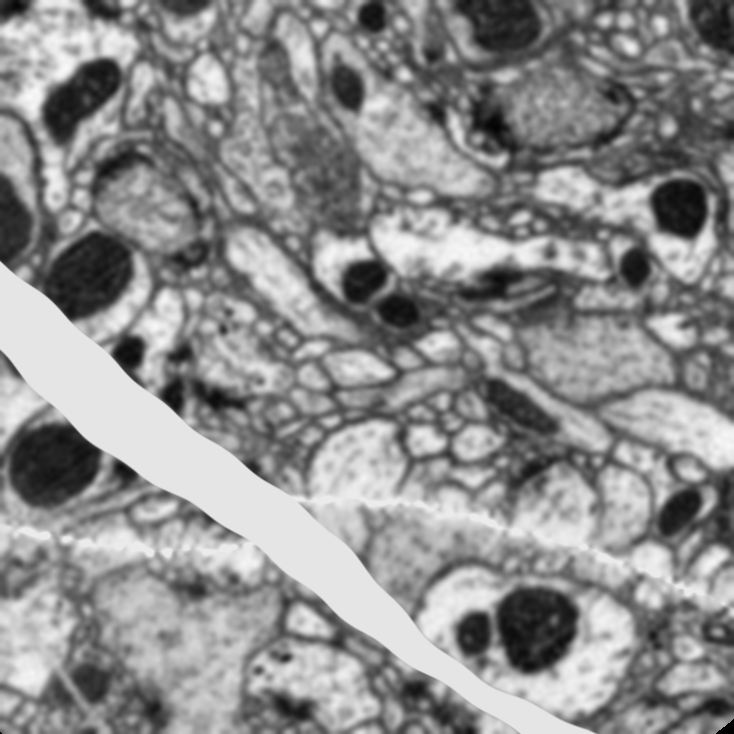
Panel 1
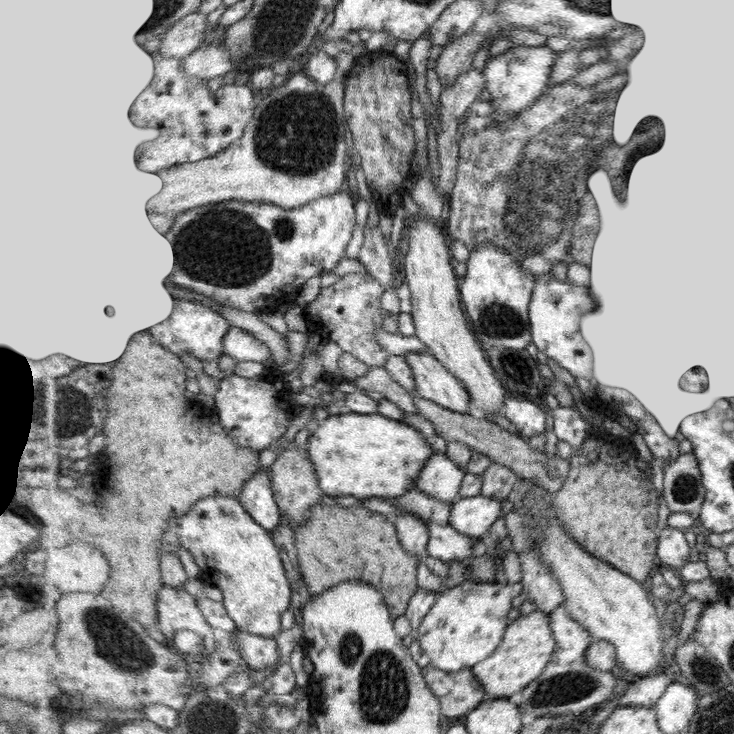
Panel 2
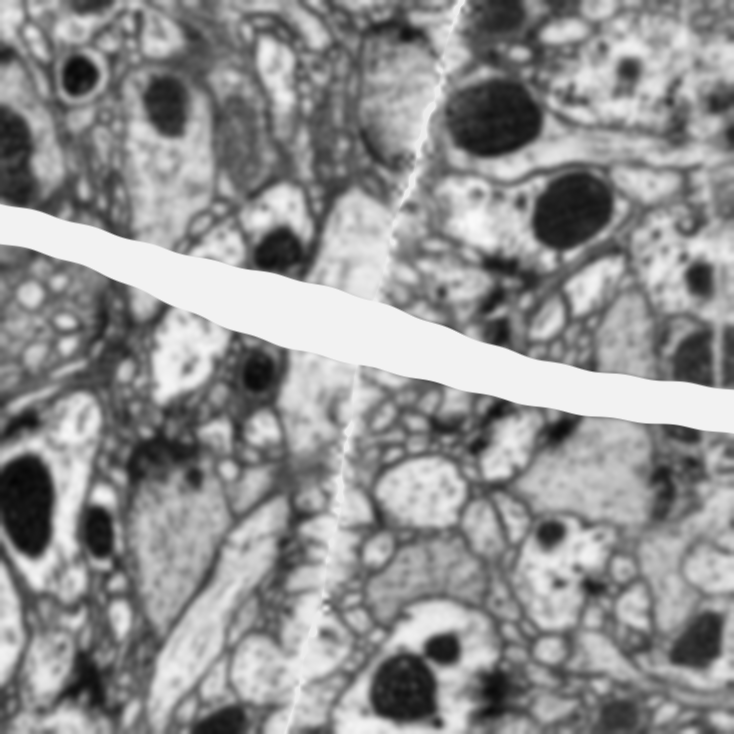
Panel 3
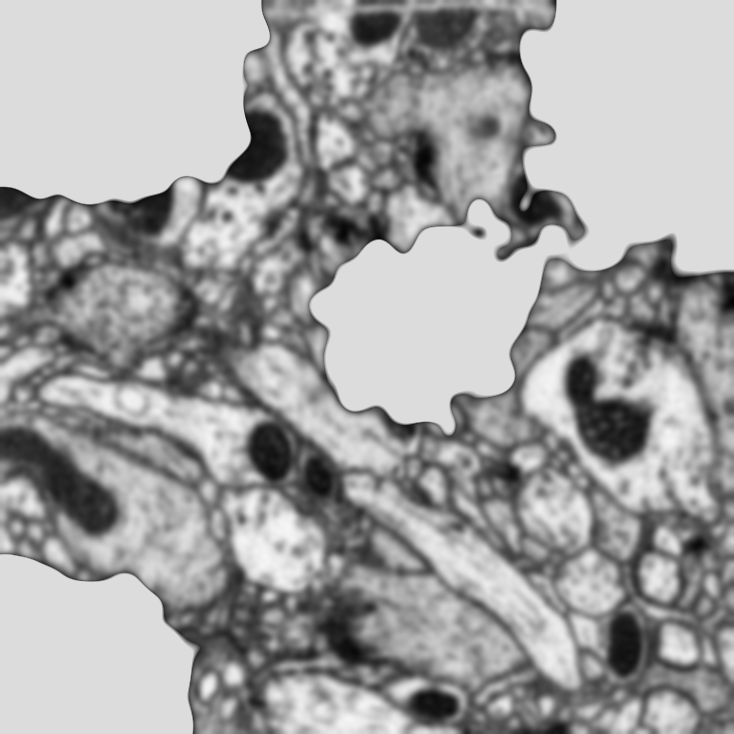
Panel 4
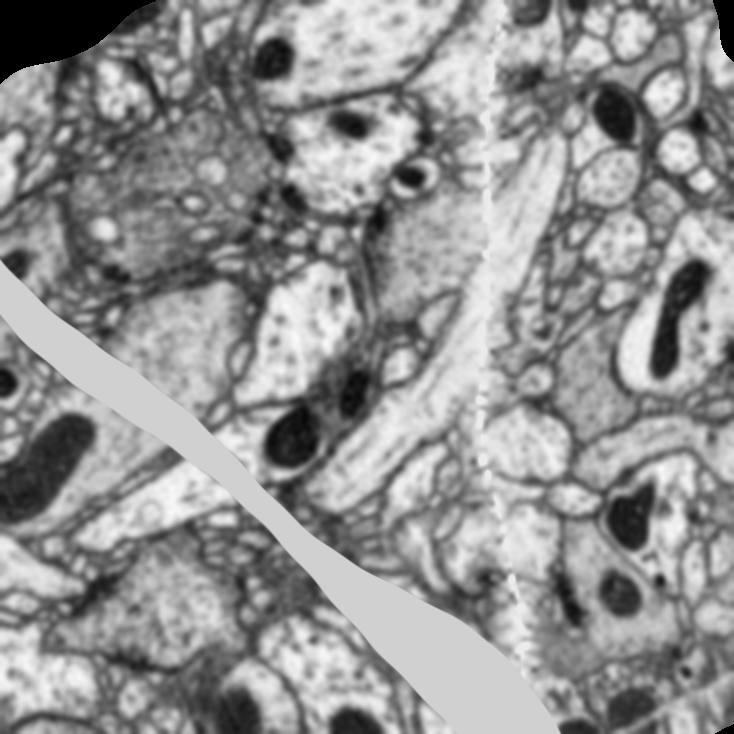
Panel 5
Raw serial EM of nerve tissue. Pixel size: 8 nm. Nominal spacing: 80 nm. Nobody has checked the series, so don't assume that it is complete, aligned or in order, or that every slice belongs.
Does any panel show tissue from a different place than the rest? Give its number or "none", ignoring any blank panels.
none

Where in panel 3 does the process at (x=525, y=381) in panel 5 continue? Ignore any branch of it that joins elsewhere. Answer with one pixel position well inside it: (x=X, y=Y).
(x=375, y=551)

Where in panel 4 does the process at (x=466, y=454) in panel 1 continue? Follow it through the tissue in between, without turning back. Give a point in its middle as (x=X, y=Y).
(x=434, y=484)

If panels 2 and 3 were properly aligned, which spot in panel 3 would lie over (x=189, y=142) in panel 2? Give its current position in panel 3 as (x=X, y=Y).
(x=601, y=106)

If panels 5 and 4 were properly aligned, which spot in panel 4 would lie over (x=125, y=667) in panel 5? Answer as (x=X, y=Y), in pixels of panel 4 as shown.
(x=61, y=278)

